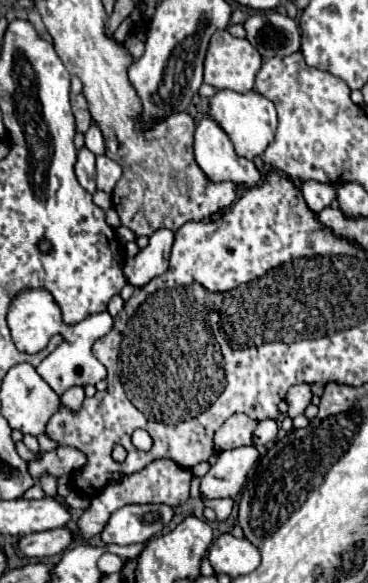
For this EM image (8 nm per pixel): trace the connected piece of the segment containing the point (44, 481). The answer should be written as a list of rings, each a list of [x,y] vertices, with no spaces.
[[[49,473],[41,475],[39,483],[41,483],[41,487],[43,487],[43,491],[45,491],[47,497],[55,497],[57,495],[57,479],[53,475],[49,475]]]

